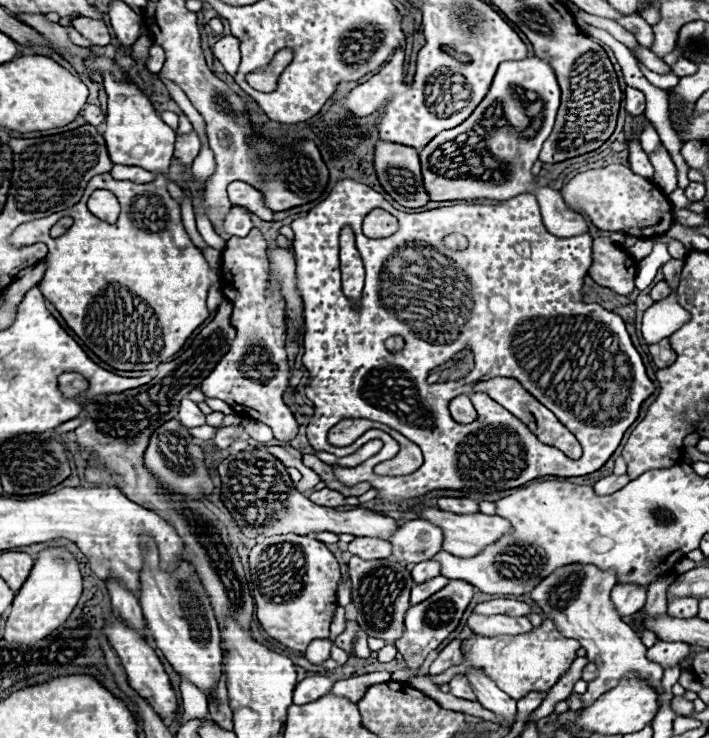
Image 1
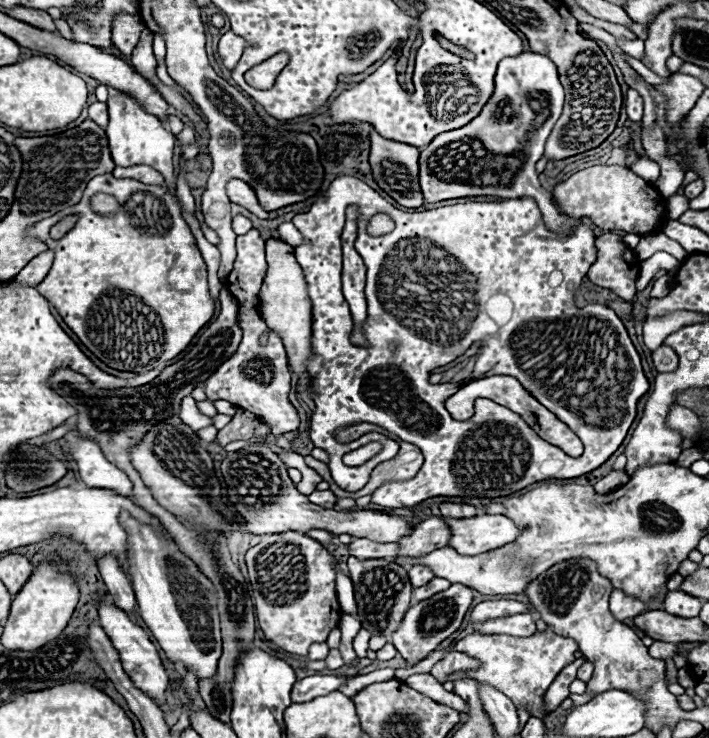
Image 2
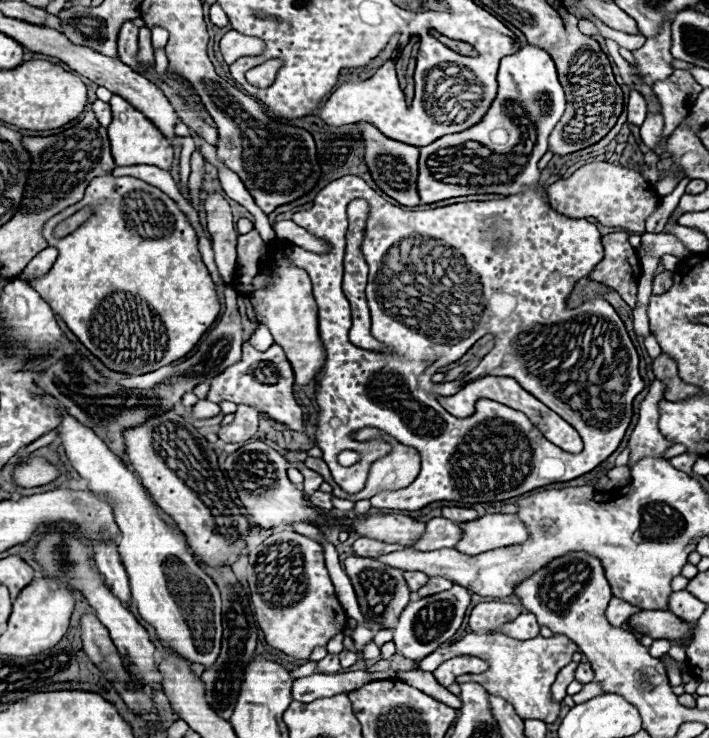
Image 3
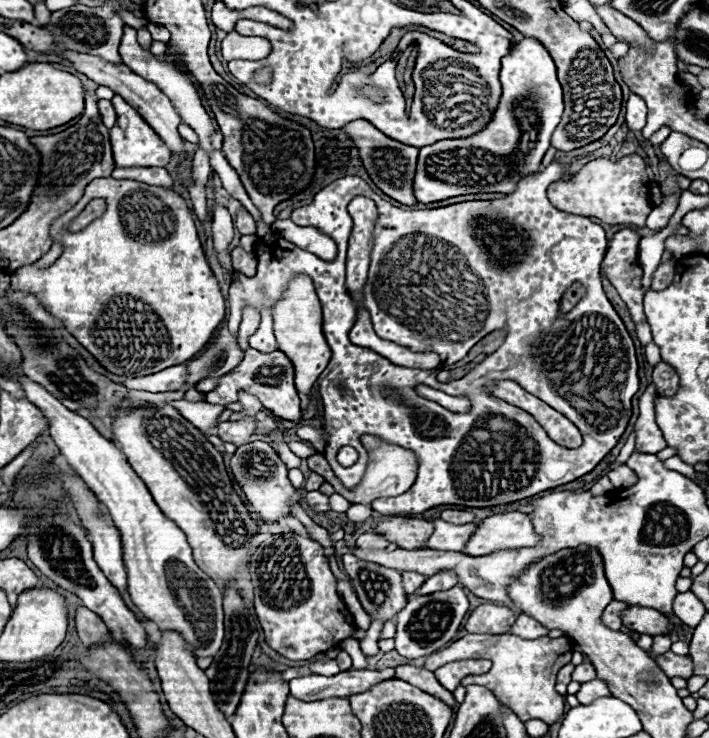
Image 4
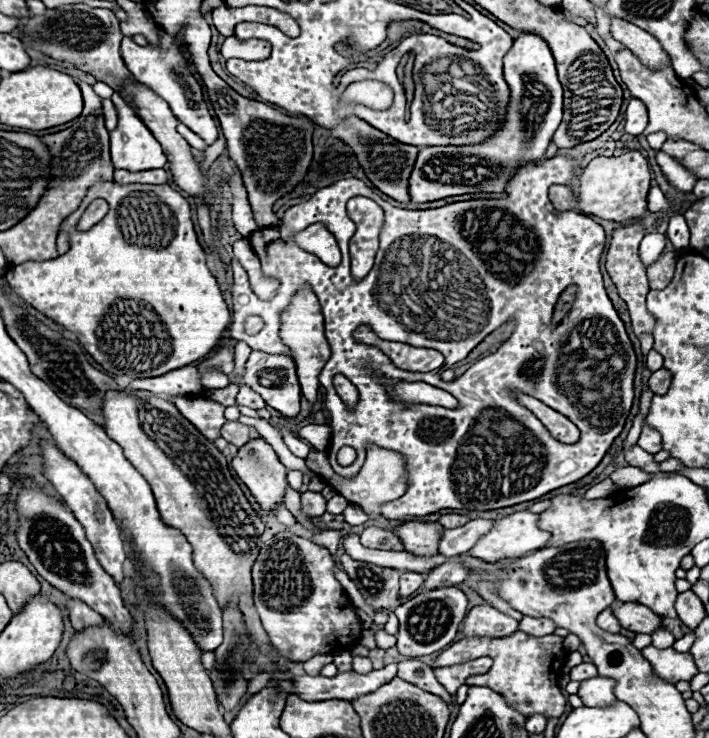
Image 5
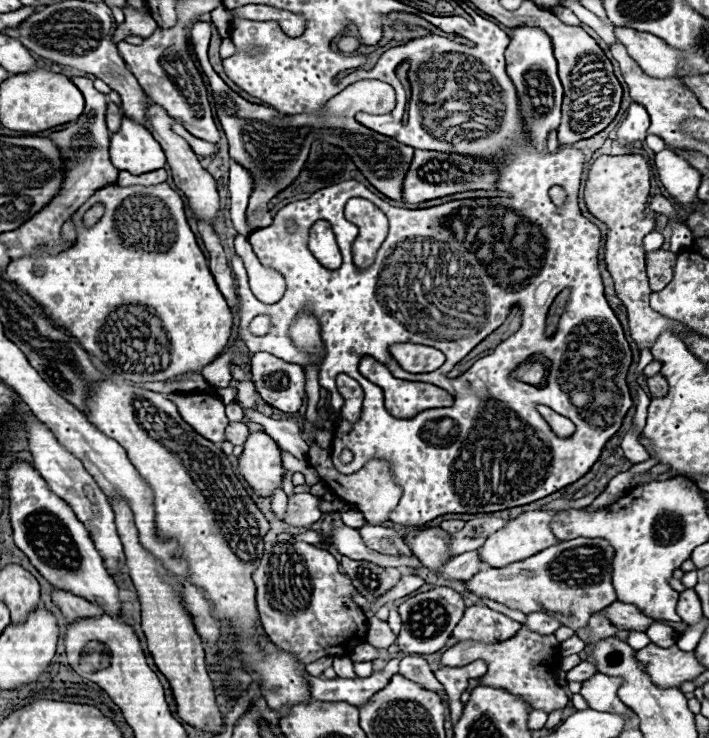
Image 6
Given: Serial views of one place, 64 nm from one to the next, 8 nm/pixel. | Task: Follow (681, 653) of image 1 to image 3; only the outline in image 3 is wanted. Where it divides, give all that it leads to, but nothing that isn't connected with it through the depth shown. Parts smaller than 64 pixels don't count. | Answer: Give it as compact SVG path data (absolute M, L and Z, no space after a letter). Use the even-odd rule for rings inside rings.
M658 638L658 640L654 640L654 644L650 646L650 654L652 654L654 658L660 658L660 656L668 654L670 646L672 646L672 644L670 644L668 640L664 640L664 638Z

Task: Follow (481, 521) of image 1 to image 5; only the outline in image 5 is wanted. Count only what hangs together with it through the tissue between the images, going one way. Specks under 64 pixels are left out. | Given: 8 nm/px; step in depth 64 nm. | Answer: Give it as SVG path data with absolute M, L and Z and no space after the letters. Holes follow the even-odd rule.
M526 510L498 520L496 526L470 550L470 556L492 564L498 560L520 558L544 548L550 540L550 532L538 528L538 520L538 514Z

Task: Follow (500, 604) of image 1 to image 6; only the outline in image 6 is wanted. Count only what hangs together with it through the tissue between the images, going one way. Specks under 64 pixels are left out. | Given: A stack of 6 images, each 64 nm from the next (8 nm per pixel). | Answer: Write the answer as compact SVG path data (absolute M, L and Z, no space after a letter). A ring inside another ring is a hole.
M470 606L466 608L462 620L452 632L456 642L474 640L474 642L494 642L494 640L508 640L522 628L520 622L510 620L508 616L488 608L488 606Z

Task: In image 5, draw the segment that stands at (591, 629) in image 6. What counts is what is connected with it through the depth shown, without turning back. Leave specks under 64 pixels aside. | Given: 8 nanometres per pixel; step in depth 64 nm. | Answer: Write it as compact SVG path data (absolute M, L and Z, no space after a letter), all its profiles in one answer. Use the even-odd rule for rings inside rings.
M614 602L610 608L606 608L604 612L600 612L600 616L596 618L596 624L598 624L604 632L620 632L620 624L618 624L618 620L614 618L612 608L616 608L616 602Z

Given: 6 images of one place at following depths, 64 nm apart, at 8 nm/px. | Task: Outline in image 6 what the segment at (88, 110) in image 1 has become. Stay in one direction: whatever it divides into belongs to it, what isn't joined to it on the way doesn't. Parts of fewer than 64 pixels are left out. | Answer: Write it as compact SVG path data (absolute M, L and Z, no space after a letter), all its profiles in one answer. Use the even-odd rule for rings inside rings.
M110 102L110 104L108 104L108 112L106 112L108 130L110 130L110 132L118 132L120 122L122 122L122 110L120 110L120 106L116 106L114 102Z

